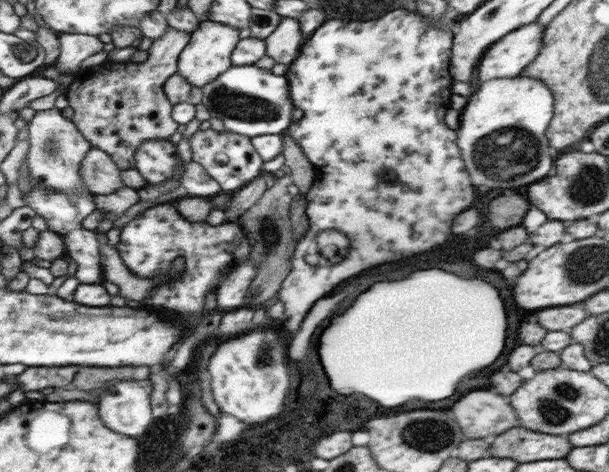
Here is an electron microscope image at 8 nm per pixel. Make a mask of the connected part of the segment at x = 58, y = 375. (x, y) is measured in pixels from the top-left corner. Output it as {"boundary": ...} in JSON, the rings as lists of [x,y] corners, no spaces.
{"boundary":[[[63,366],[63,368],[27,368],[23,374],[17,376],[19,386],[25,392],[31,390],[43,390],[43,388],[59,388],[67,386],[75,374],[79,372],[79,366]]]}

